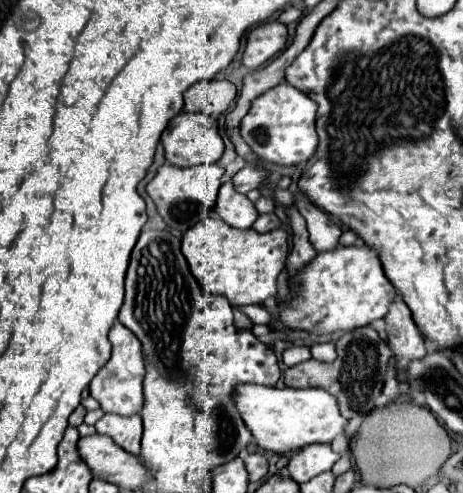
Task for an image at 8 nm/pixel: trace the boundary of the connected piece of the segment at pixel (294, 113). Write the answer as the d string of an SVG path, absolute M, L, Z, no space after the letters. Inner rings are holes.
M283 82L261 96L257 96L243 116L239 134L249 144L251 152L261 160L279 164L279 166L295 166L303 164L311 158L317 148L317 132L315 132L315 110L317 106L307 98L301 90Z

